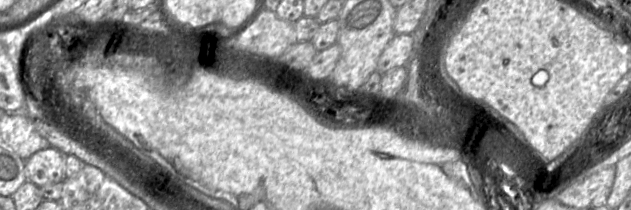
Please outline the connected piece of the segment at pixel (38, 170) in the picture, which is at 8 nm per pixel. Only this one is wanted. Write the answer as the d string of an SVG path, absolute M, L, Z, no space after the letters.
M54 147L39 150L26 160L25 172L38 187L64 182L65 156Z

